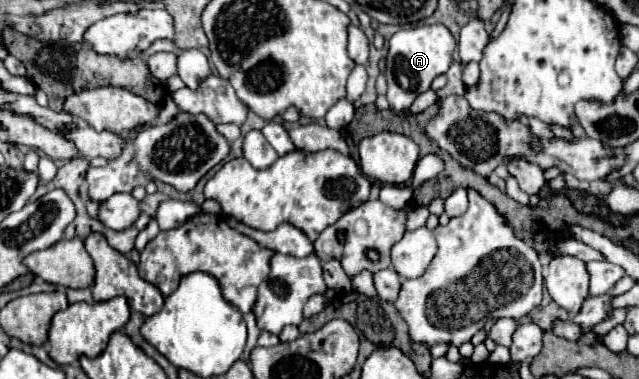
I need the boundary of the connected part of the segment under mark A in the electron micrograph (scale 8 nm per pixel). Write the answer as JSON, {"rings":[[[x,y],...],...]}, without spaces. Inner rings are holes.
{"rings":[[[443,24],[404,25],[389,40],[389,54],[385,68],[385,78],[389,84],[387,100],[391,104],[391,110],[397,114],[407,112],[413,100],[421,92],[429,90],[433,78],[447,72],[447,68],[453,62],[453,50],[457,44],[453,34]]]}

